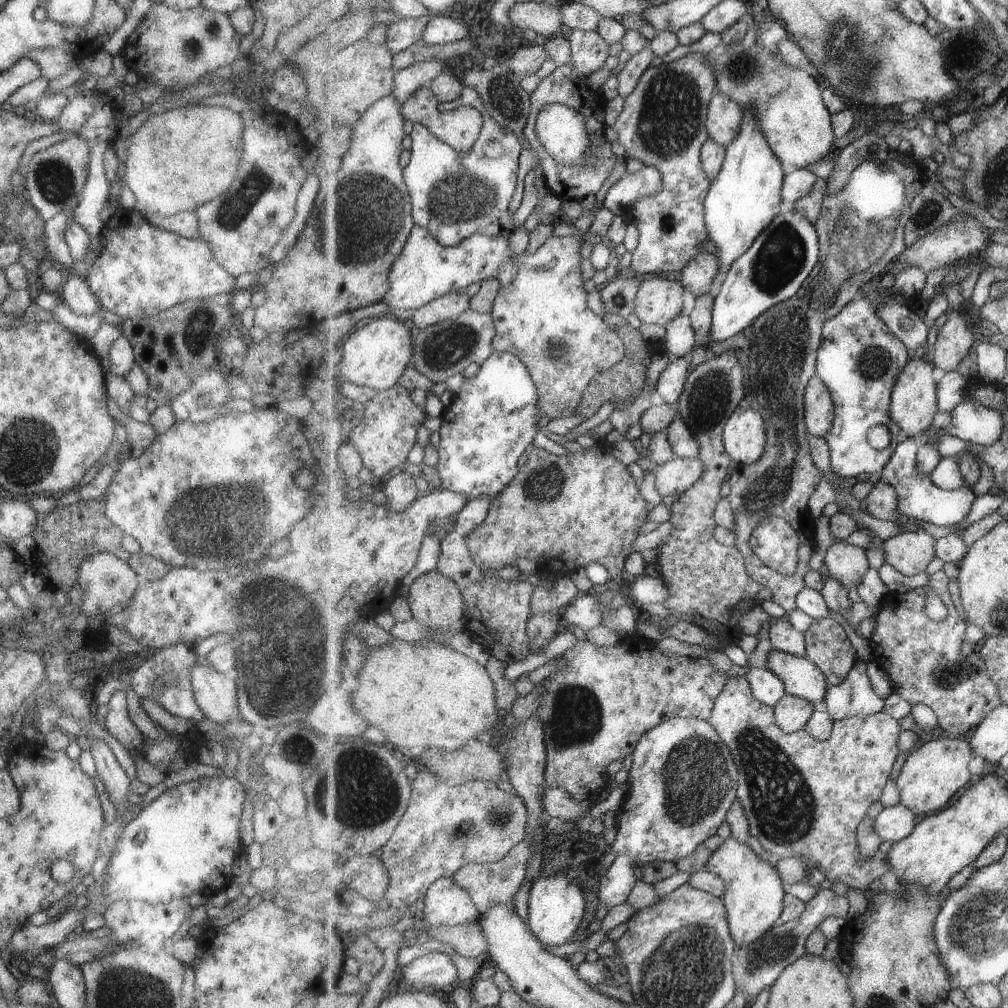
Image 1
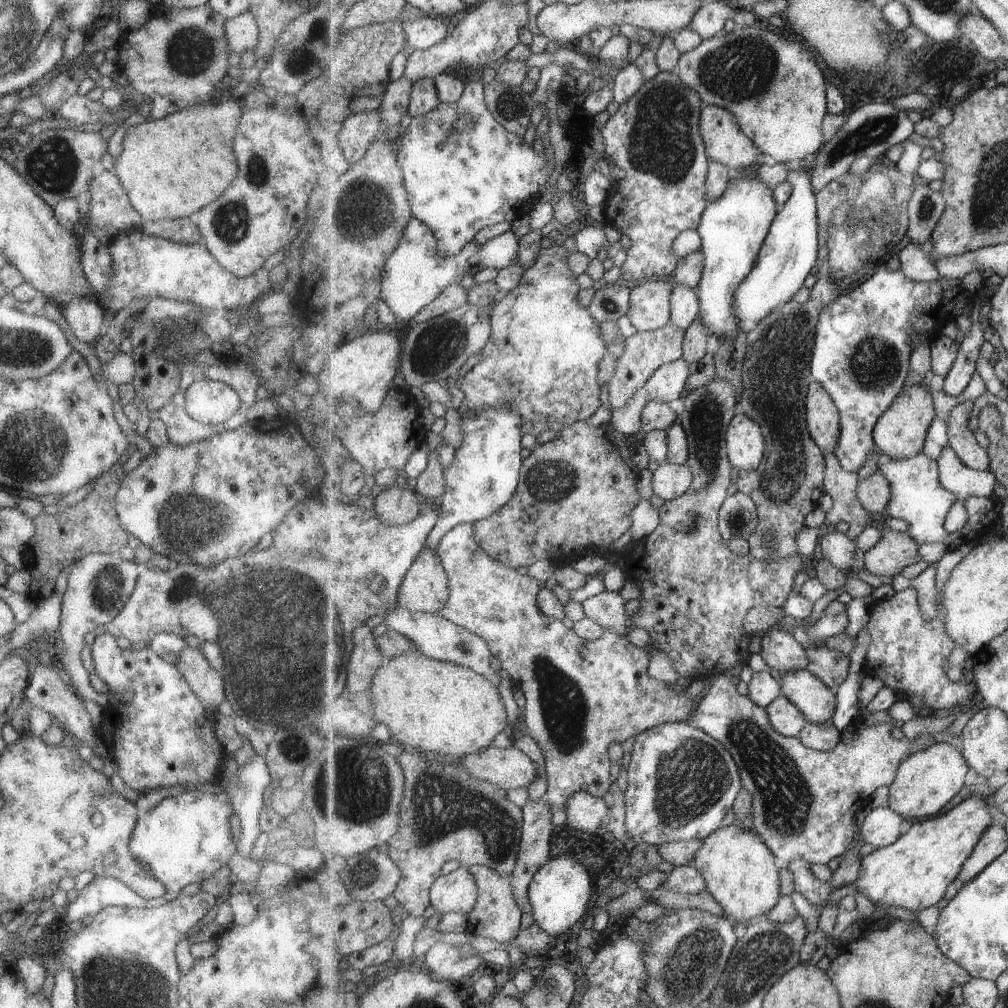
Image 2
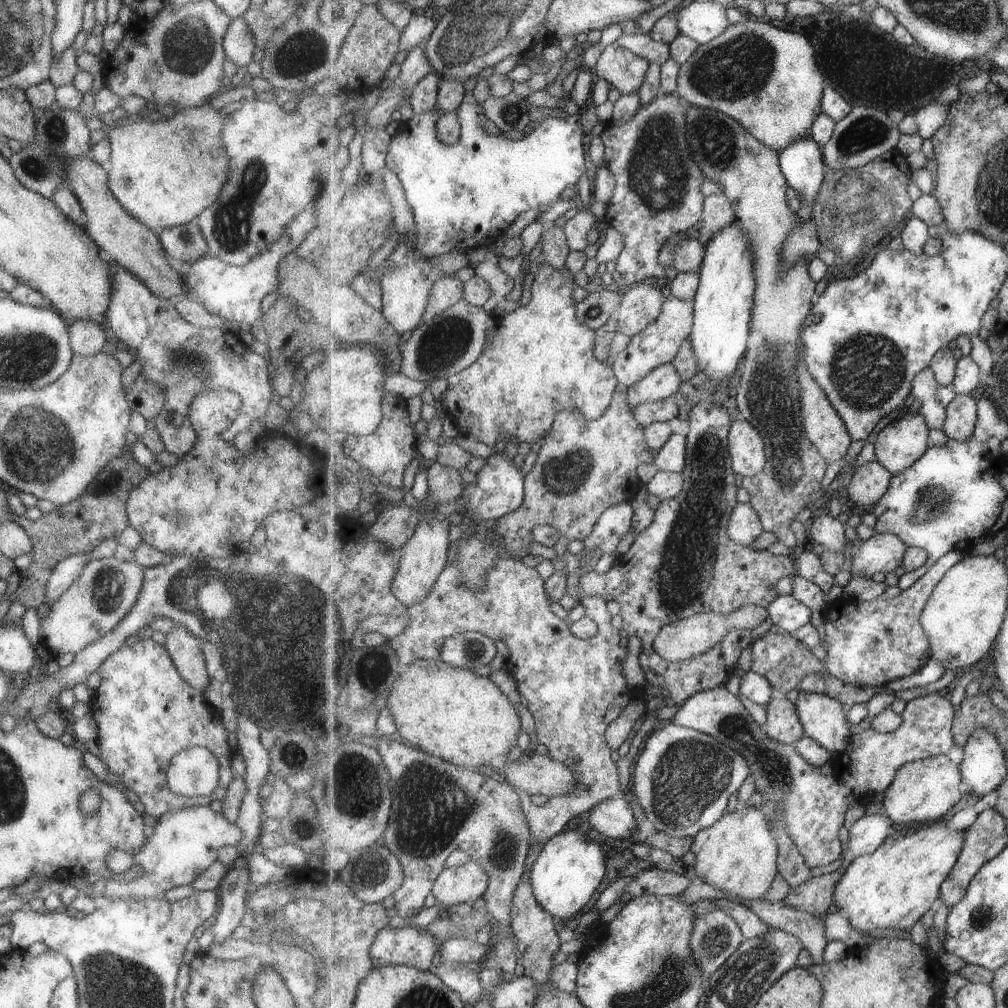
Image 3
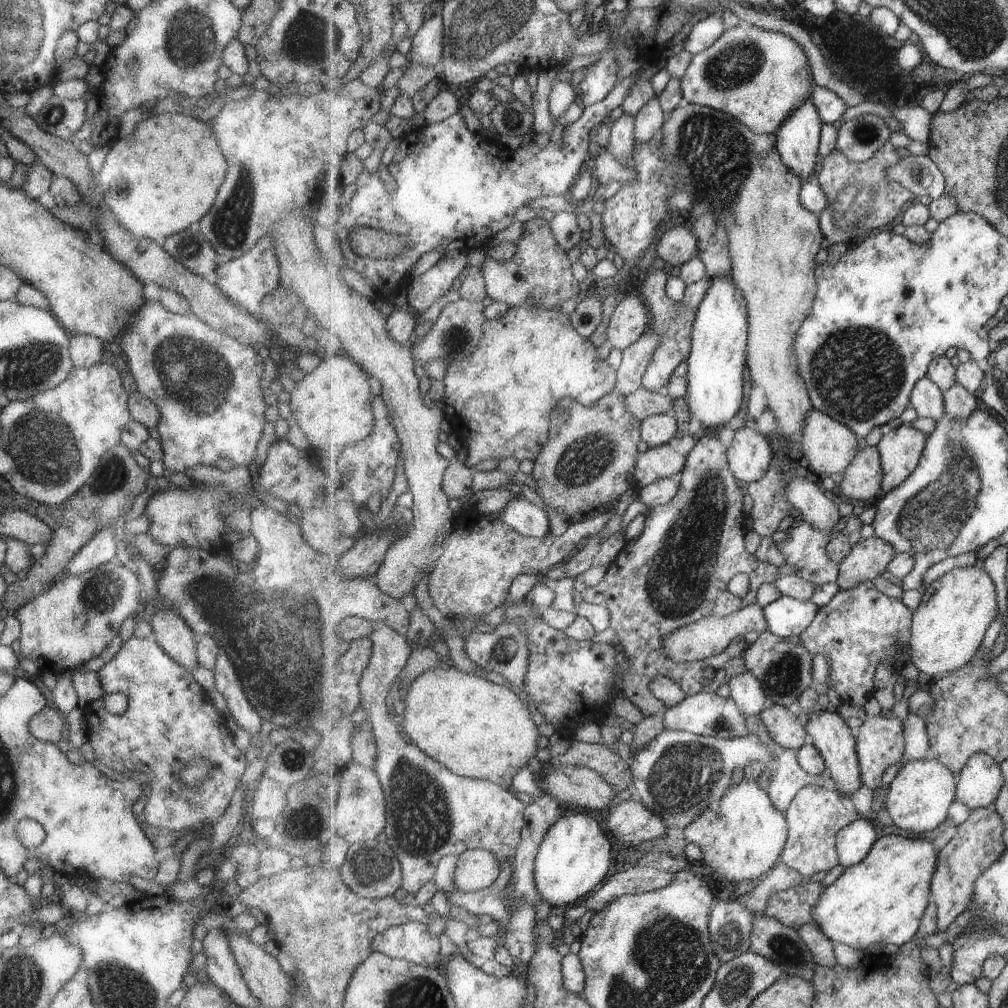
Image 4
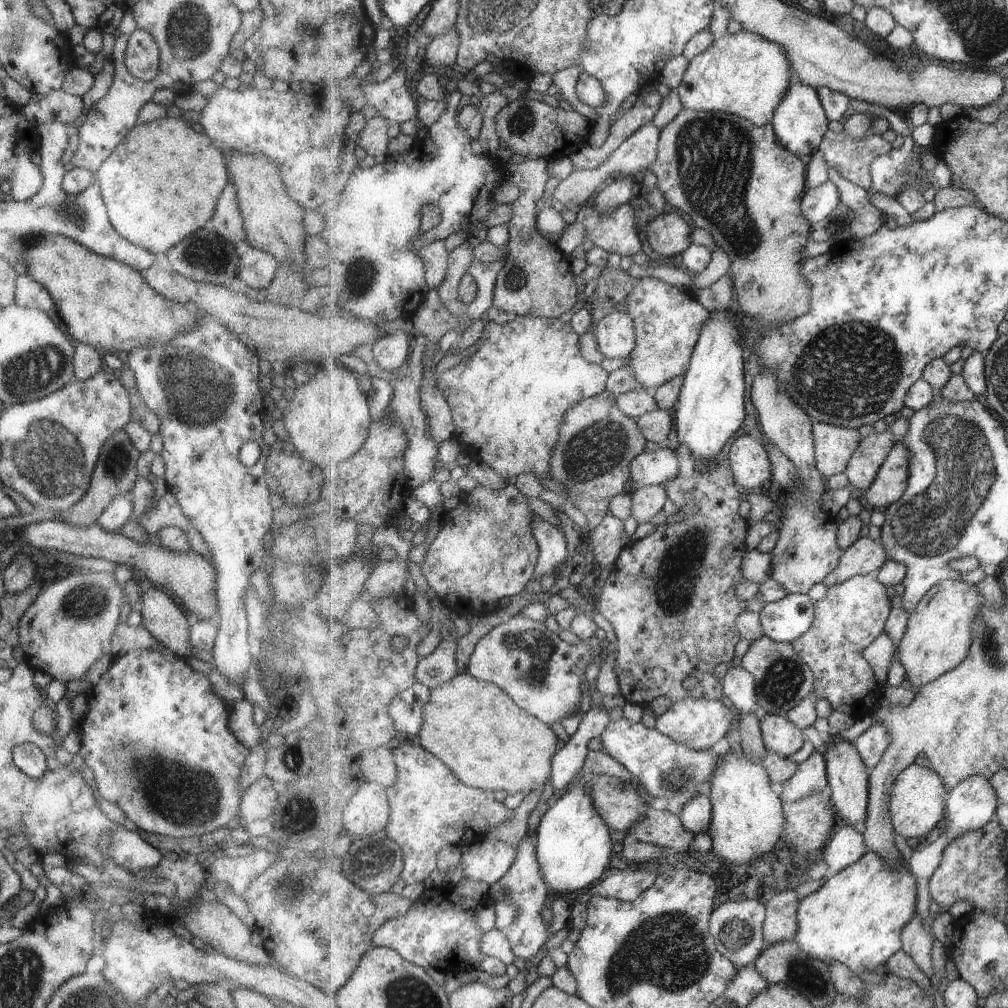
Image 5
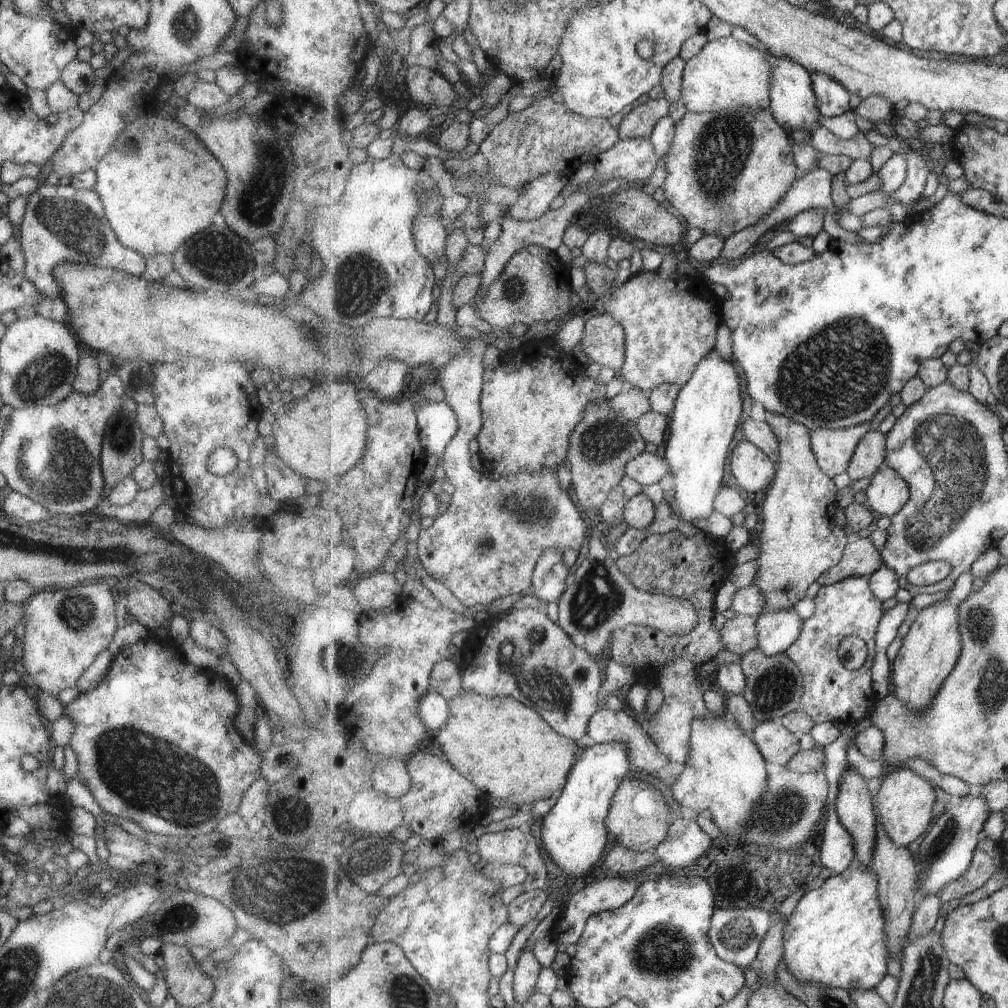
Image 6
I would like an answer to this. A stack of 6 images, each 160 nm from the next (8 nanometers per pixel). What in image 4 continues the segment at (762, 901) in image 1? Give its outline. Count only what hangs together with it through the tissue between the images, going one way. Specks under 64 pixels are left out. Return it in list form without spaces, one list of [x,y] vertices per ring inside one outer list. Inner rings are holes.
[[[742,778],[738,784],[731,784],[721,801],[711,804],[681,835],[701,848],[702,861],[709,864],[714,877],[745,882],[767,877],[779,864],[787,851],[789,832],[786,814],[775,808],[770,793],[756,781]]]

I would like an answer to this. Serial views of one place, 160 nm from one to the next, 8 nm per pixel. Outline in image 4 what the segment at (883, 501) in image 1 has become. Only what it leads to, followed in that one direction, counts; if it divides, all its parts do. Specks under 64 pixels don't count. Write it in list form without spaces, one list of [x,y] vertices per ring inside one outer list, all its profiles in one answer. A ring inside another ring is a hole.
[[[866,445],[859,450],[843,476],[840,491],[845,497],[863,502],[881,498],[884,474],[878,446]]]

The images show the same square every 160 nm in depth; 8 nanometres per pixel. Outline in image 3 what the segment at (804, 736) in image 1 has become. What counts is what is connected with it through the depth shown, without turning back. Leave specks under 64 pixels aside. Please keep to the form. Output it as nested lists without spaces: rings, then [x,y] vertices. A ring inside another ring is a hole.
[[[725,685],[714,689],[698,692],[681,705],[673,722],[678,725],[695,729],[696,731],[714,736],[719,742],[735,749],[742,754],[750,764],[751,776],[755,780],[755,790],[763,796],[771,806],[775,815],[782,815],[786,823],[787,832],[795,844],[800,848],[801,854],[806,858],[810,867],[827,866],[841,856],[841,828],[845,824],[847,810],[858,802],[867,803],[866,795],[875,798],[879,793],[885,793],[894,782],[899,768],[911,761],[925,760],[932,756],[949,754],[955,746],[954,720],[957,712],[949,701],[948,695],[931,693],[924,697],[917,697],[909,703],[903,714],[902,725],[892,733],[880,733],[872,726],[858,734],[849,737],[849,746],[843,754],[833,756],[831,761],[832,773],[823,774],[821,768],[811,764],[797,749],[796,746],[785,744],[772,739],[763,727],[751,716],[739,696],[734,696],[725,688]]]

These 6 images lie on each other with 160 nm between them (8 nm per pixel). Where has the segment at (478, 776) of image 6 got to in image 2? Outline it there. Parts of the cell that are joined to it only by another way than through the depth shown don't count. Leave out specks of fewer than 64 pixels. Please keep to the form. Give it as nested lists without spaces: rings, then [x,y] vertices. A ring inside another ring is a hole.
[[[419,649],[387,659],[377,669],[369,694],[374,726],[386,724],[402,748],[415,746],[423,752],[461,759],[485,751],[507,728],[509,714],[495,683],[469,667],[428,657]]]

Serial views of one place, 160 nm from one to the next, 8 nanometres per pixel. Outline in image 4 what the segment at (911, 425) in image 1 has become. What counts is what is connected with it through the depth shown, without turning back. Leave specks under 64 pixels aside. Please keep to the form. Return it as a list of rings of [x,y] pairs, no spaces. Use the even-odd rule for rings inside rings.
[[[895,423],[878,443],[883,468],[883,495],[899,488],[918,468],[927,435],[911,426]]]

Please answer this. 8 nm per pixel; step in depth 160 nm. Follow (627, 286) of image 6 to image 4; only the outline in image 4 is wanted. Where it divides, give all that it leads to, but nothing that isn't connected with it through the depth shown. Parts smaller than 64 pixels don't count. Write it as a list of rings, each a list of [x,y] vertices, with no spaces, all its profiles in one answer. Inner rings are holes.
[[[668,268],[656,270],[643,281],[640,295],[647,310],[651,316],[650,329],[661,336],[661,344],[657,348],[656,354],[653,356],[653,361],[649,364],[645,377],[642,381],[642,387],[646,390],[656,391],[659,393],[661,388],[666,388],[673,377],[673,372],[679,368],[679,364],[683,364],[689,358],[692,350],[693,332],[695,320],[697,320],[697,308],[687,308],[681,306],[681,302],[675,302],[667,296],[665,286],[669,280]]]

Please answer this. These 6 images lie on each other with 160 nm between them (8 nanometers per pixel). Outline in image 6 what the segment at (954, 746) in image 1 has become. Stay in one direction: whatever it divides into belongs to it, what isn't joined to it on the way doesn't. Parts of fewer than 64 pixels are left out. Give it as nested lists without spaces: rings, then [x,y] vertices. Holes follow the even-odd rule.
[[[909,768],[899,769],[887,778],[883,778],[880,789],[873,796],[875,808],[879,812],[878,820],[889,836],[902,847],[909,846],[921,838],[935,820],[937,794],[935,788],[925,777],[919,776]]]

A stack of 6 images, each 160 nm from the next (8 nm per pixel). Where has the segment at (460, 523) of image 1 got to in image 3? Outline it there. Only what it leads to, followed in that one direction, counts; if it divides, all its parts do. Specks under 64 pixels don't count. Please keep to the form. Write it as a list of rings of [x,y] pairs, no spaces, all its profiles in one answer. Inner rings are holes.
[[[503,554],[501,559],[498,560],[498,563],[494,564],[494,567],[488,572],[487,584],[484,589],[480,591],[474,591],[466,586],[466,582],[464,581],[464,576],[462,575],[462,570],[456,565],[456,560],[453,557],[448,557],[448,563],[442,572],[442,575],[439,577],[437,583],[435,583],[434,589],[431,591],[431,594],[427,597],[427,600],[420,602],[417,605],[410,606],[408,608],[408,615],[410,616],[410,625],[404,630],[403,633],[400,633],[399,636],[393,637],[389,640],[389,644],[393,647],[393,650],[397,653],[399,657],[400,664],[402,669],[405,666],[409,666],[411,663],[414,663],[419,659],[440,659],[440,652],[443,651],[444,642],[450,638],[451,635],[457,633],[464,633],[467,631],[475,631],[478,633],[483,633],[488,637],[491,637],[494,641],[501,640],[506,644],[508,648],[508,658],[506,662],[503,664],[503,668],[505,671],[510,674],[510,677],[513,678],[517,684],[517,688],[519,693],[524,696],[526,700],[526,707],[533,713],[536,722],[536,736],[538,739],[538,743],[544,744],[547,748],[547,755],[555,760],[563,762],[566,764],[574,773],[577,778],[576,787],[568,793],[557,795],[548,799],[548,801],[543,806],[536,806],[531,802],[531,795],[527,794],[525,791],[521,791],[520,798],[522,800],[522,809],[527,815],[530,829],[532,830],[531,842],[541,842],[542,840],[547,840],[547,838],[551,838],[551,836],[558,835],[561,833],[561,830],[565,830],[565,826],[573,820],[573,818],[577,818],[579,814],[583,814],[583,812],[589,812],[597,803],[601,803],[604,800],[610,799],[615,796],[622,796],[623,792],[621,792],[621,784],[619,784],[619,766],[617,766],[616,762],[611,760],[611,750],[612,748],[608,746],[606,739],[606,730],[609,728],[609,725],[612,722],[615,722],[622,714],[623,711],[633,702],[636,697],[640,695],[639,691],[629,686],[629,682],[627,682],[627,678],[625,678],[625,672],[623,672],[623,662],[627,660],[627,656],[629,656],[629,650],[627,647],[621,646],[621,637],[624,635],[623,630],[619,630],[617,628],[613,628],[613,617],[611,617],[611,612],[607,609],[607,601],[600,596],[584,596],[579,600],[581,604],[583,604],[584,615],[589,616],[595,624],[597,624],[597,628],[599,628],[599,634],[590,639],[582,639],[579,638],[571,629],[570,623],[562,620],[559,616],[555,616],[555,612],[551,610],[550,598],[548,597],[545,584],[546,580],[539,574],[539,571],[536,568],[529,568],[529,566],[525,566],[522,560],[515,560],[511,558],[511,556],[507,556]]]

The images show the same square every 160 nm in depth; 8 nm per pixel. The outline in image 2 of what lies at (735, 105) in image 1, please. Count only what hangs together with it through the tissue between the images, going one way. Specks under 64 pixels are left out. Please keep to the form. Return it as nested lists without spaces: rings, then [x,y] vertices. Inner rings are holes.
[[[717,105],[702,106],[700,129],[709,159],[727,165],[732,170],[759,165],[763,152],[751,137],[743,132],[735,115]]]

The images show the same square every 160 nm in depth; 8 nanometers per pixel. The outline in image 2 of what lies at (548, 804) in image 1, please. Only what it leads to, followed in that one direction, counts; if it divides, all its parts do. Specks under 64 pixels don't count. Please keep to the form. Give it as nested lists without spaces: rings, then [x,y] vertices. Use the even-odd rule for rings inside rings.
[[[579,791],[566,804],[566,824],[569,828],[594,833],[601,830],[608,821],[610,802],[605,798]]]

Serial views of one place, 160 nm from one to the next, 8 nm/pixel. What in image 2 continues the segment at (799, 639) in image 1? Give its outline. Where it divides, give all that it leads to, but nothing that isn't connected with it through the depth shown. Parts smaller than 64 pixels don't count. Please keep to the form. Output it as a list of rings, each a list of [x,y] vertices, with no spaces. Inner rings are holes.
[[[775,626],[762,635],[760,656],[780,674],[793,669],[807,669],[810,663],[806,649],[785,626]]]

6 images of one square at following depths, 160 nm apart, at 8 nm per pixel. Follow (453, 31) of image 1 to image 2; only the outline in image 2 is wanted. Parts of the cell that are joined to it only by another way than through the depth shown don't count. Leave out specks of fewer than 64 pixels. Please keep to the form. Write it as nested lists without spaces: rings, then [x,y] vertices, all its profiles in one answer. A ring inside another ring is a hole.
[[[424,15],[421,19],[404,23],[406,42],[417,51],[424,51],[443,42],[451,33],[451,27],[443,22],[443,17]]]

